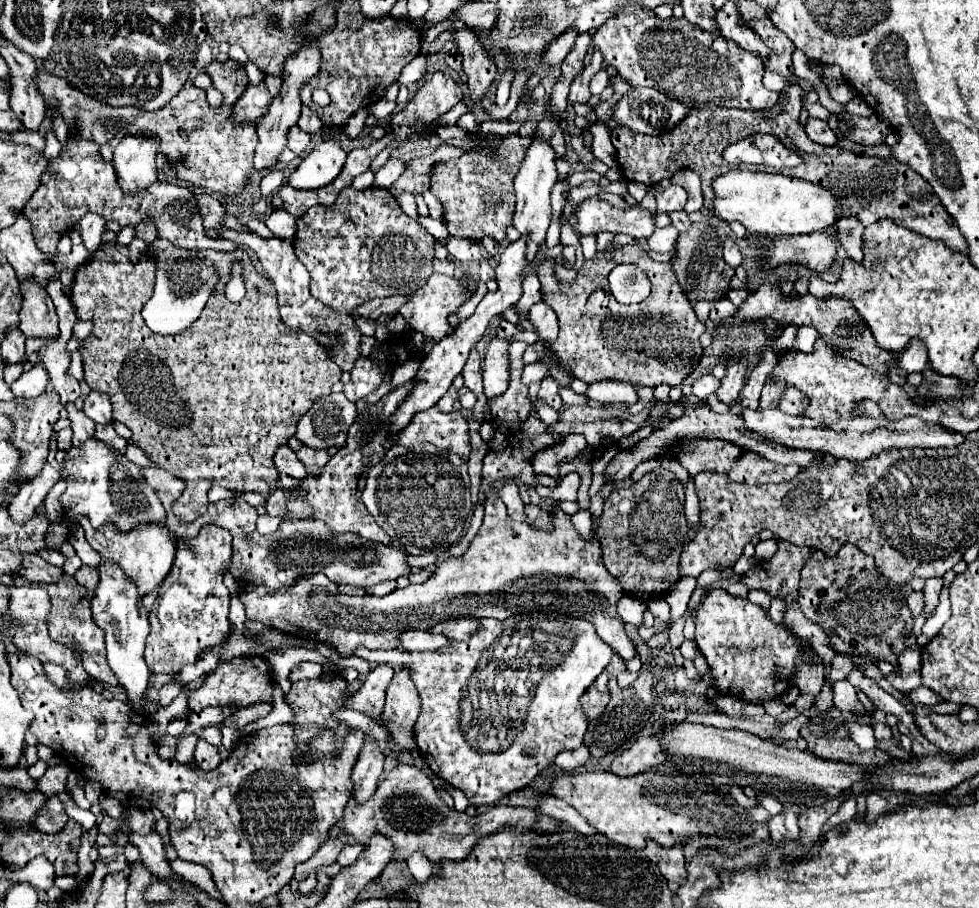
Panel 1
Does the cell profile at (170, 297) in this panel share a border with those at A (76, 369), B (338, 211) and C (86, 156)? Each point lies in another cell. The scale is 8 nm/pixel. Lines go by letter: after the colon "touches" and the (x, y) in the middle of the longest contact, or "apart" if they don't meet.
A: apart
B: apart
C: touches (175, 244)

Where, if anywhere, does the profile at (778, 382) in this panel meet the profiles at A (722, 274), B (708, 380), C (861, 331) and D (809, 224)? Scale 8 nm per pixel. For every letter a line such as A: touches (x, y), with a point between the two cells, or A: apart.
A: apart
B: apart
C: touches (850, 358)
D: apart

